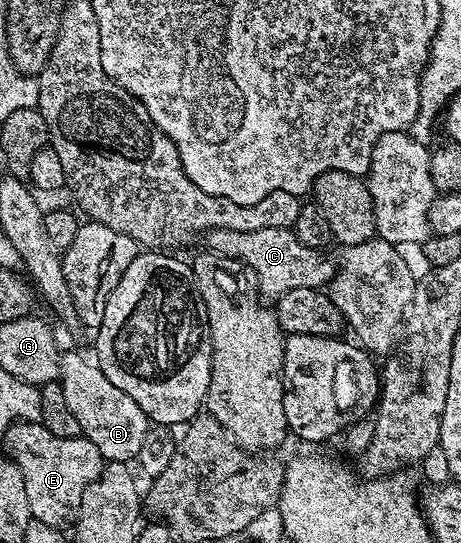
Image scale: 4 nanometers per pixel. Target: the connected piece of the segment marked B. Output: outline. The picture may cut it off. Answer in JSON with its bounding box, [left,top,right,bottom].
[59,351,151,463]

